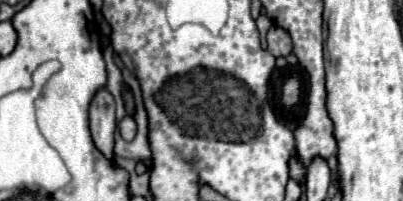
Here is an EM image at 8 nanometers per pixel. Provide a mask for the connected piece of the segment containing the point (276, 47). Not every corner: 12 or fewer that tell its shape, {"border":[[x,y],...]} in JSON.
{"border":[[271,26],[267,50],[287,58],[293,50],[285,28]]}

